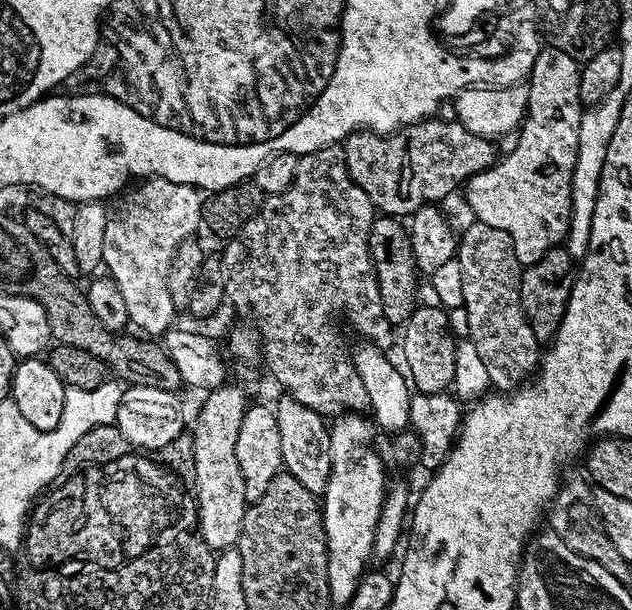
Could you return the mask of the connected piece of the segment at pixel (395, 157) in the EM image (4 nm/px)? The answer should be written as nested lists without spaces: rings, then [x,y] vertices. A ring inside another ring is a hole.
[[[434,116],[392,134],[354,130],[345,137],[343,153],[354,184],[367,192],[382,215],[411,216],[421,206],[440,203],[449,192],[468,182],[472,174],[489,169],[499,158],[493,146],[490,139],[467,132],[461,122],[444,122],[441,116]]]

